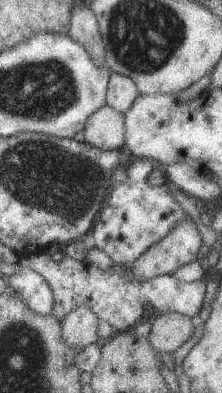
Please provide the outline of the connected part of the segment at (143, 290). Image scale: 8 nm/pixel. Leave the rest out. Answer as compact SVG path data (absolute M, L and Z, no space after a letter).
M43 252L38 254L24 255L22 256L17 265L35 270L40 273L49 282L52 287L54 298L56 299L56 306L53 315L57 317L61 322L66 318L66 315L77 309L79 306L88 307L89 310L95 314L98 320L101 320L111 326L112 330L125 333L129 332L133 328L137 327L142 322L150 320L148 311L145 310L146 303L149 303L151 311L157 313L178 313L182 316L191 319L195 314L198 314L202 308L203 298L205 296L205 282L198 280L196 282L183 282L174 278L173 275L160 275L151 278L149 281L129 281L128 271L125 265L115 265L109 271L98 270L98 267L90 266L87 260L79 262L71 256L67 256L65 260L56 262L55 256L49 256Z

